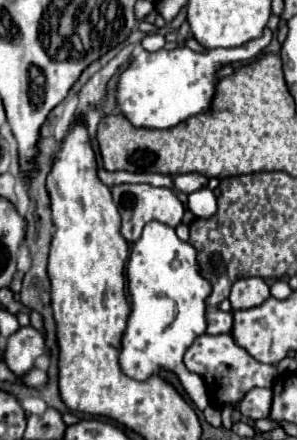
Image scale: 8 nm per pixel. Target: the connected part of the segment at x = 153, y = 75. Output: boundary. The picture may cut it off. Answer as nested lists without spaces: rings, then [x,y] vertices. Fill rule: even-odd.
[[[265,28],[261,38],[255,38],[237,48],[217,48],[195,52],[187,46],[179,46],[173,50],[143,50],[139,56],[133,56],[129,66],[119,74],[115,100],[121,114],[137,128],[171,128],[185,122],[191,116],[203,114],[211,110],[211,102],[217,86],[217,70],[231,62],[245,62],[257,58],[271,42],[271,30]]]

